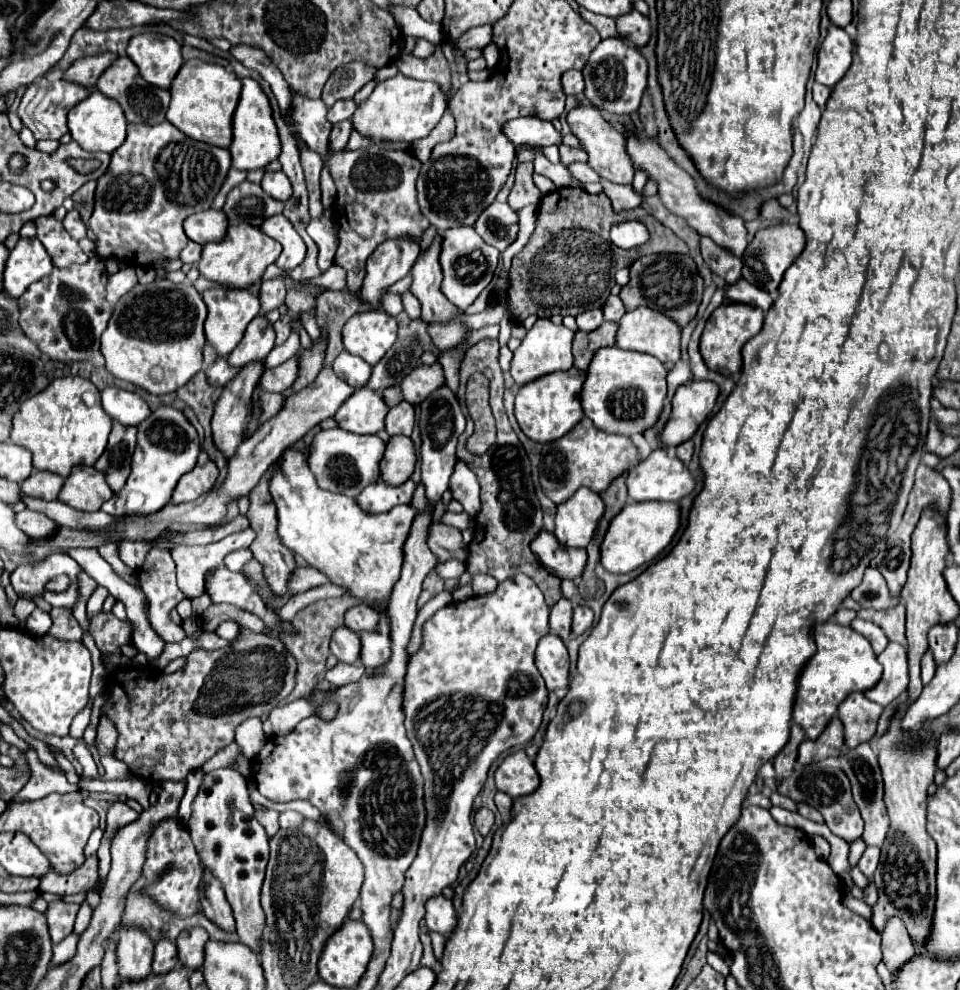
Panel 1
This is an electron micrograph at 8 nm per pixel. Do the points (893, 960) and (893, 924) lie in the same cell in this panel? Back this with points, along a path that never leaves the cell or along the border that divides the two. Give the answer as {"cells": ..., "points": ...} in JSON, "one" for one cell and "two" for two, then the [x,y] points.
{"cells":"one","points":[[894,942]]}

